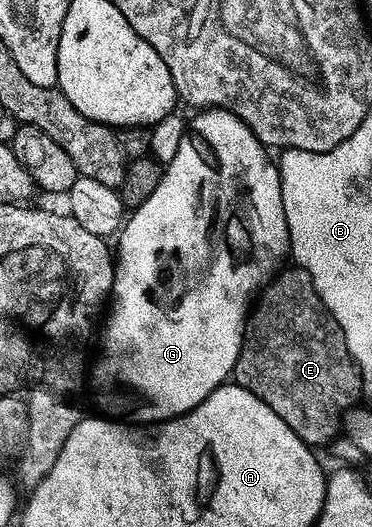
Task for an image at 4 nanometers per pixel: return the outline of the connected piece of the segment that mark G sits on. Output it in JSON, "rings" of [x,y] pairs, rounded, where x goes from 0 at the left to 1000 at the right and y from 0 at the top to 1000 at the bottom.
{"rings":[[[594,203],[538,207],[519,218],[527,220],[503,235],[489,275],[478,275],[478,290],[468,290],[468,306],[457,306],[441,319],[441,334],[435,343],[425,343],[425,359],[414,359],[414,366],[403,366],[403,374],[392,374],[392,381],[382,381],[382,389],[336,414],[317,440],[323,471],[309,471],[306,476],[306,520],[296,529],[296,581],[288,584],[290,615],[280,620],[280,676],[272,677],[269,698],[258,704],[269,765],[285,778],[304,780],[290,784],[312,791],[333,791],[344,780],[344,740],[355,740],[371,755],[387,757],[390,765],[390,772],[358,776],[355,787],[366,793],[358,797],[438,799],[473,787],[497,787],[554,753],[565,753],[575,738],[616,725],[629,693],[640,685],[640,670],[651,662],[656,615],[667,611],[672,577],[691,554],[755,512],[766,497],[761,491],[772,493],[780,484],[753,321],[734,296],[731,302],[720,296],[728,294],[723,281],[699,271],[694,260],[683,260],[677,247],[637,218],[602,211]]]}

